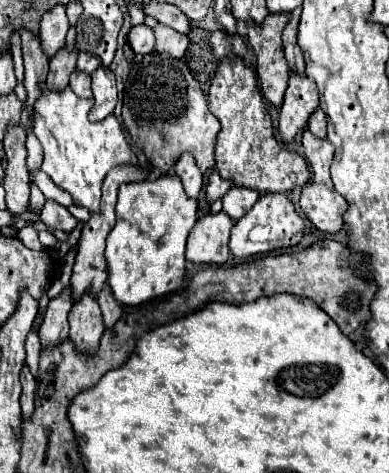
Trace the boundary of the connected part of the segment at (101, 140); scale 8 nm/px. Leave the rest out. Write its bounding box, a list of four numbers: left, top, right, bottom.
[34,87,138,213]

